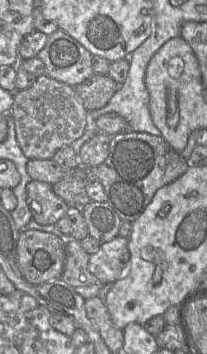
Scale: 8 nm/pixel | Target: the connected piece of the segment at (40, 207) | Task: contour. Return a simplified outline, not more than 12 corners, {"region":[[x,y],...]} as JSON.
{"region":[[31,180],[32,218],[56,224],[70,209],[46,182]]}

